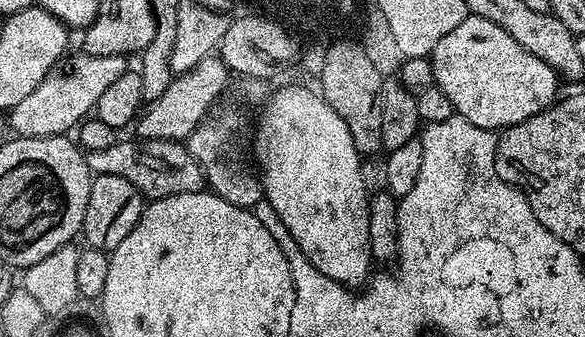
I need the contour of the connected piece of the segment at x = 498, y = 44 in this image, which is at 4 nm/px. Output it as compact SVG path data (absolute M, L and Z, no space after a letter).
M466 16L431 54L433 83L451 98L454 113L480 128L504 130L539 114L558 99L556 70L523 50L507 30L487 18Z

